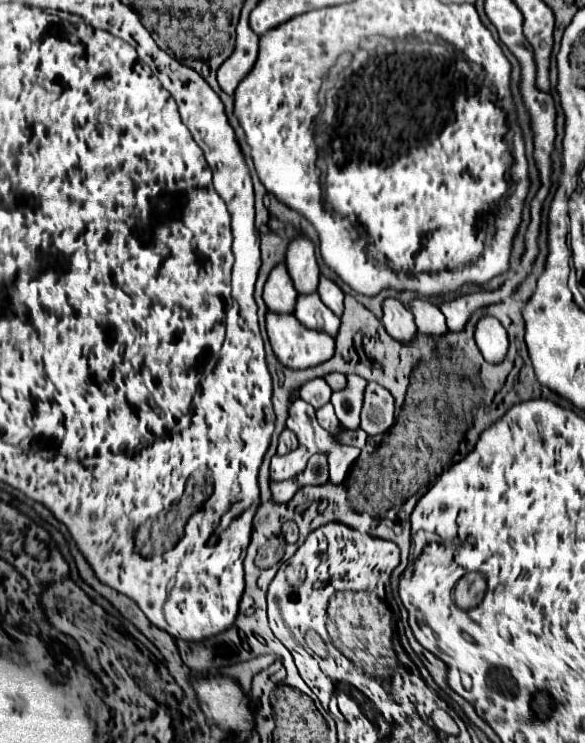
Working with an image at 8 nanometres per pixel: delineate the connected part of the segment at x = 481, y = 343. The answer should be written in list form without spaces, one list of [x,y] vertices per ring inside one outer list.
[[[482,316],[476,324],[476,346],[488,362],[504,360],[504,352],[508,352],[508,336],[504,326],[492,316]]]

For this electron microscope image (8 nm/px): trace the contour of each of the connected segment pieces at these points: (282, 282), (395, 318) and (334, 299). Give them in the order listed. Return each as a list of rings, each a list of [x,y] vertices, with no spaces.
[[[278,262],[264,284],[264,302],[268,310],[276,314],[292,314],[292,308],[296,306],[296,296],[298,292],[294,290],[292,278],[286,272],[286,264]]]
[[[388,298],[382,304],[384,316],[382,316],[382,324],[386,326],[388,334],[400,342],[408,342],[412,340],[412,336],[416,334],[416,324],[412,320],[412,312],[398,302],[396,298]]]
[[[320,274],[318,294],[320,294],[322,302],[328,308],[332,308],[332,312],[336,312],[336,316],[340,316],[340,312],[344,310],[344,292],[330,278],[324,278],[322,274]]]

